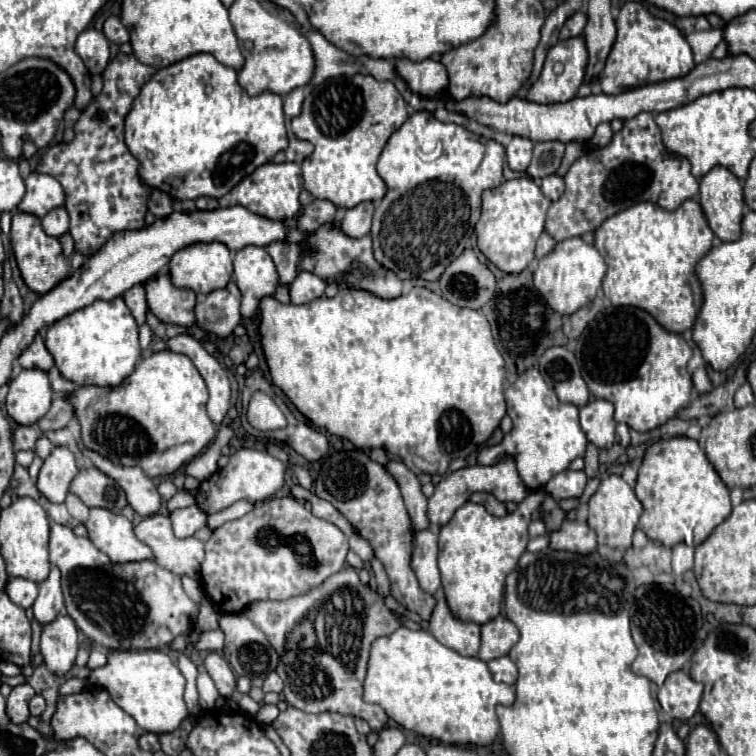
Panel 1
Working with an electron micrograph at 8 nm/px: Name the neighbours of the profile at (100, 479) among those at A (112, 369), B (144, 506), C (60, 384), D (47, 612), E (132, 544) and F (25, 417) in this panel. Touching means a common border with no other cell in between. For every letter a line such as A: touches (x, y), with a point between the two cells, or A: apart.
A: apart
B: touches (112, 479)
C: apart
D: apart
E: touches (106, 509)
F: apart

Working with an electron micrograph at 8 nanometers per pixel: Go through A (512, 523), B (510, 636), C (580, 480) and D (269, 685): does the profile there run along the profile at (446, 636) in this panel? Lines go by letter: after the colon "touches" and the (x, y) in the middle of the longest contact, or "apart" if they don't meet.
A: touches (454, 614)
B: touches (479, 641)
C: apart
D: apart

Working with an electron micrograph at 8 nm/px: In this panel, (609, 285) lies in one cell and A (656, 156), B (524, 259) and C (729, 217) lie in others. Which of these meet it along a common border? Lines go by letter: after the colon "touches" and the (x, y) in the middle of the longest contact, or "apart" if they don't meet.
A: touches (645, 201)
B: apart
C: touches (706, 218)

